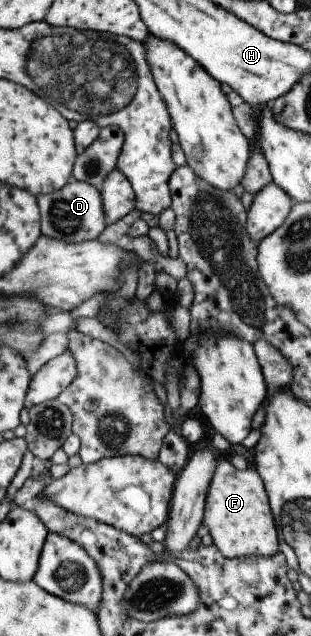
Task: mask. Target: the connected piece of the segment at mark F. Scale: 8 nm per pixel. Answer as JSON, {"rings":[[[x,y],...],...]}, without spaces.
{"rings":[[[216,457],[208,496],[205,498],[204,520],[201,524],[224,558],[269,557],[278,551],[276,528],[266,493],[261,478],[250,465],[245,470],[237,470],[232,467],[230,460]]]}

